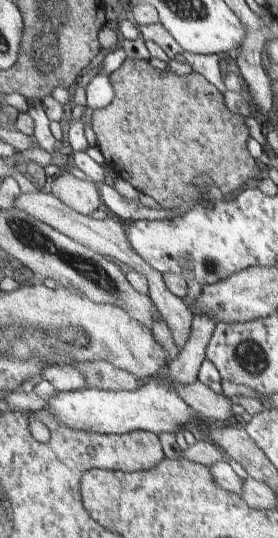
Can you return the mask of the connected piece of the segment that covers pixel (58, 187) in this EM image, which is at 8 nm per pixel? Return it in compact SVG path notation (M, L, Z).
M66 166L52 184L52 193L78 213L90 216L96 209L105 208L93 180Z

